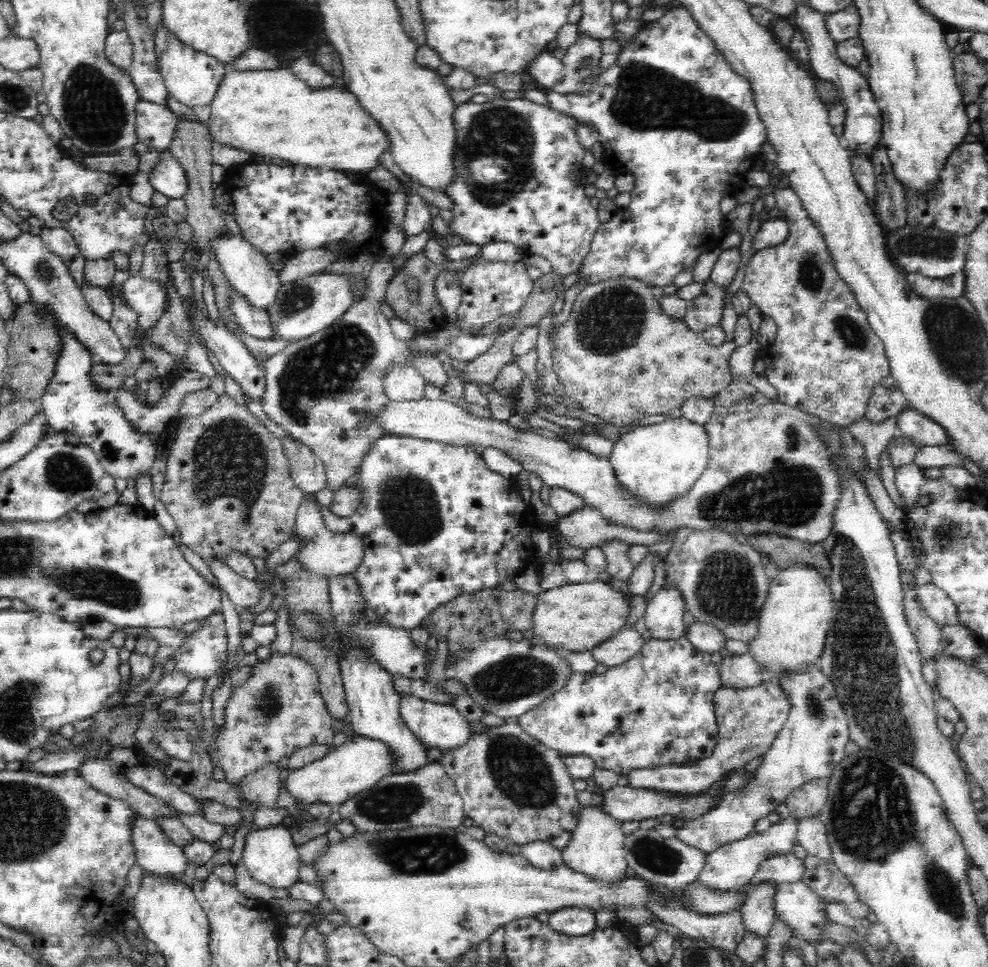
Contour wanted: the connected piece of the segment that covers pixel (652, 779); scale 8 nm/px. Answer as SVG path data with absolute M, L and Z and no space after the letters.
M764 680L748 688L721 685L714 692L714 712L718 740L712 756L692 764L654 764L648 768L634 768L628 772L629 785L634 788L666 791L684 796L697 795L722 781L730 772L744 770L746 764L766 752L789 717L788 695L772 680Z

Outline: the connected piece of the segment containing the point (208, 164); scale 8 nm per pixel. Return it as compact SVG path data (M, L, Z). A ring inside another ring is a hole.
M180 119L178 129L175 132L173 141L170 143L169 151L172 156L178 160L186 171L188 187L186 195L180 200L186 205L186 222L190 224L193 230L193 238L191 247L200 248L203 252L210 252L210 238L216 233L230 233L226 226L225 220L222 218L222 212L214 208L214 190L215 185L212 182L212 149L210 149L210 133L209 129L203 124L196 124L190 120Z

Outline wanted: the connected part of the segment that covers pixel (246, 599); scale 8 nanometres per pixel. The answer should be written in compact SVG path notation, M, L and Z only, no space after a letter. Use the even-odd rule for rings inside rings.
M222 559L206 562L236 608L254 607L261 600L261 590L253 580L240 577Z

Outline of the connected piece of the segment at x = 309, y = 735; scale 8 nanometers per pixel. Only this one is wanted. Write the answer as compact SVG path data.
M273 653L265 661L253 666L251 677L235 687L225 707L224 726L214 724L213 736L215 751L209 751L213 764L225 771L225 780L233 786L238 786L241 778L262 764L277 764L282 757L294 754L299 748L308 744L326 744L333 742L334 731L332 715L328 713L319 689L319 677L316 669L307 661L296 656L278 655Z

